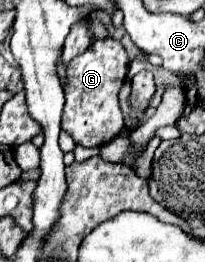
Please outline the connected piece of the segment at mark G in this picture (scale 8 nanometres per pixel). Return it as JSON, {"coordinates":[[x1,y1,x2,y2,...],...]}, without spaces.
{"coordinates":[[111,37,95,41,85,53,69,61,65,69,67,85,65,89,65,113,61,117,61,129,67,131,77,145,101,147,117,137,121,129,121,109,119,109,119,89,127,75,129,57,123,45]]}

